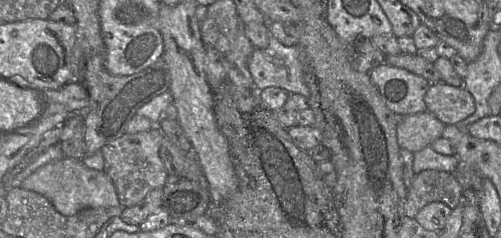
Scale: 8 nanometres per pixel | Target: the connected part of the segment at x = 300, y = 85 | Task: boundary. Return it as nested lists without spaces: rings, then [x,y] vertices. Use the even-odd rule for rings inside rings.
[[[270,32],[268,46],[254,49],[248,69],[257,91],[274,86],[309,99],[310,91],[304,80],[299,48],[284,46]]]

